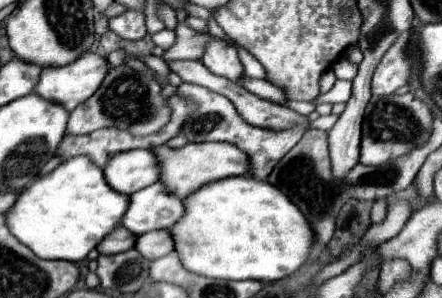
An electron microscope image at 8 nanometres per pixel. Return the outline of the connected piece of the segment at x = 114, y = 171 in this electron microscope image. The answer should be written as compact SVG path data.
M130 150L114 154L104 166L104 178L120 194L132 194L158 182L156 156L150 150Z

